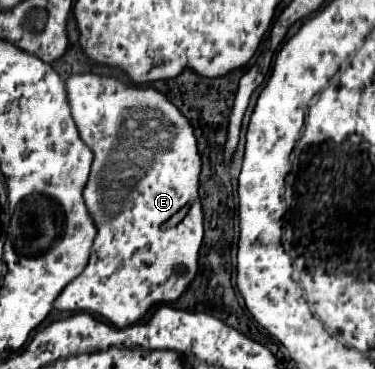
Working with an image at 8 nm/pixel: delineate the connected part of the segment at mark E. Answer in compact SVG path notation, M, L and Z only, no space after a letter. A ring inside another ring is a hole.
M74 73L66 79L66 95L68 95L68 103L70 103L76 127L80 131L80 139L94 153L92 173L90 173L88 185L84 189L84 201L86 201L88 213L90 213L98 233L96 233L96 239L92 245L92 255L90 255L86 269L74 281L70 281L70 285L66 285L66 289L62 289L62 293L54 301L54 309L58 309L58 311L86 311L92 315L100 315L100 317L108 319L112 325L116 325L118 329L122 329L122 327L134 325L136 321L142 321L152 307L178 301L188 291L190 283L198 275L198 257L200 257L200 247L202 247L202 239L204 239L204 211L202 211L200 197L198 197L202 159L200 159L194 127L182 115L182 111L176 105L172 105L172 101L164 93L160 93L160 89L156 89L154 85L132 85L130 81L124 81L114 75L102 75L102 73Z

